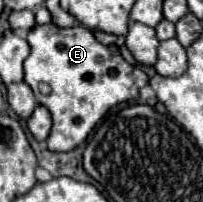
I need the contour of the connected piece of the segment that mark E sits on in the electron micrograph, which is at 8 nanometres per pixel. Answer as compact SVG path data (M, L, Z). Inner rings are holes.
M53 23L33 27L27 41L31 55L25 59L25 83L35 91L37 101L51 111L53 127L47 137L51 151L71 151L81 145L113 105L137 99L139 89L149 81L145 71L129 65L115 45L99 43L95 35L81 25L71 29L59 29ZM37 83L49 83L51 93L39 93Z

